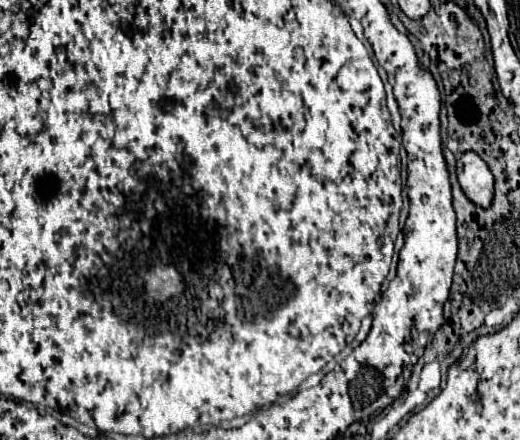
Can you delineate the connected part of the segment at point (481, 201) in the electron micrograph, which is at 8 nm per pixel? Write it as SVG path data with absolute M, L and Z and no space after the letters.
M462 153L456 165L456 175L464 195L478 207L490 207L494 199L494 177L488 165L474 153Z

